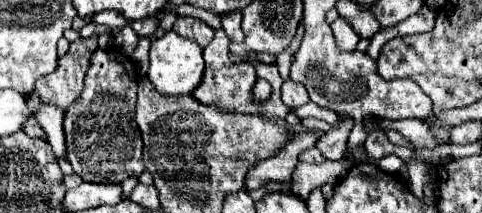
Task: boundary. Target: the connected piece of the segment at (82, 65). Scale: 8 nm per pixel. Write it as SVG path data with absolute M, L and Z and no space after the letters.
M97 37L79 39L71 43L67 57L59 59L55 73L35 81L35 91L39 93L41 101L55 103L61 109L67 109L83 89L83 79L95 49L97 49Z

